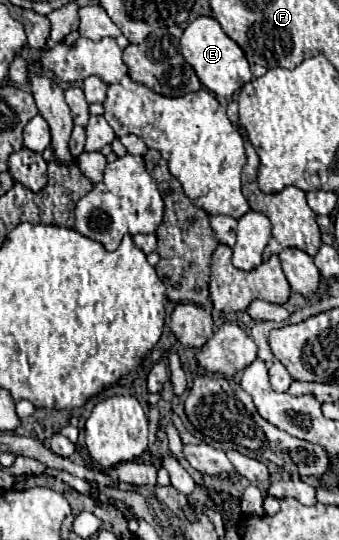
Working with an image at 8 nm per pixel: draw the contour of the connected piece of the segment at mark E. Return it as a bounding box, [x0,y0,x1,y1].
[182,17,252,99]

